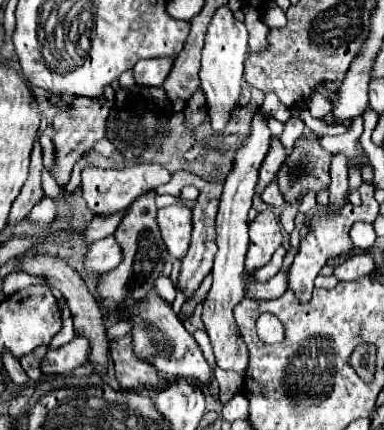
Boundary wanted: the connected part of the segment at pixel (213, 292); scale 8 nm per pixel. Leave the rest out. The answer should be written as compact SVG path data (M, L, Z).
M258 109L256 115L252 117L252 131L248 133L248 139L244 141L244 147L236 151L234 165L226 177L224 193L222 193L220 209L218 209L218 219L216 219L218 253L216 253L214 269L212 269L214 283L204 299L204 309L202 309L202 323L210 337L216 365L220 369L236 371L240 375L244 375L248 367L248 347L240 341L238 327L232 317L232 309L244 299L244 255L248 249L248 211L252 207L254 187L258 181L258 169L270 149L270 139L272 139L272 133L266 121L268 117Z

